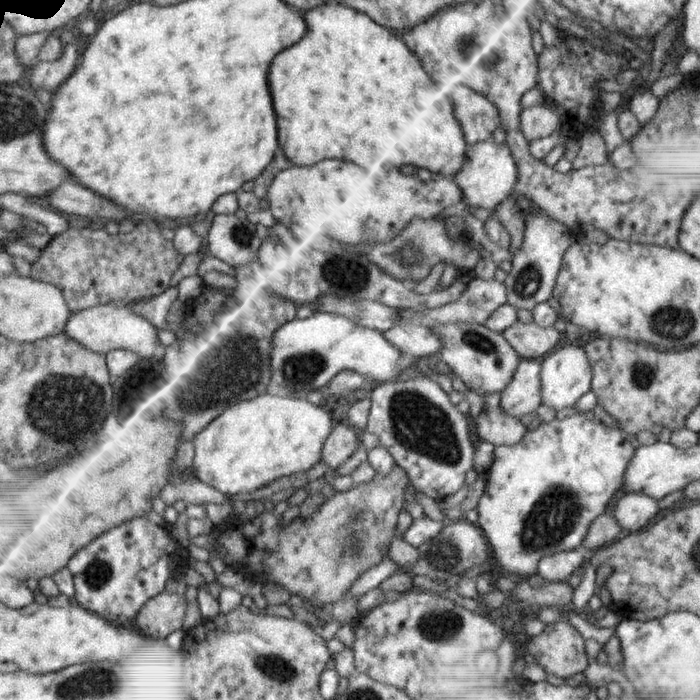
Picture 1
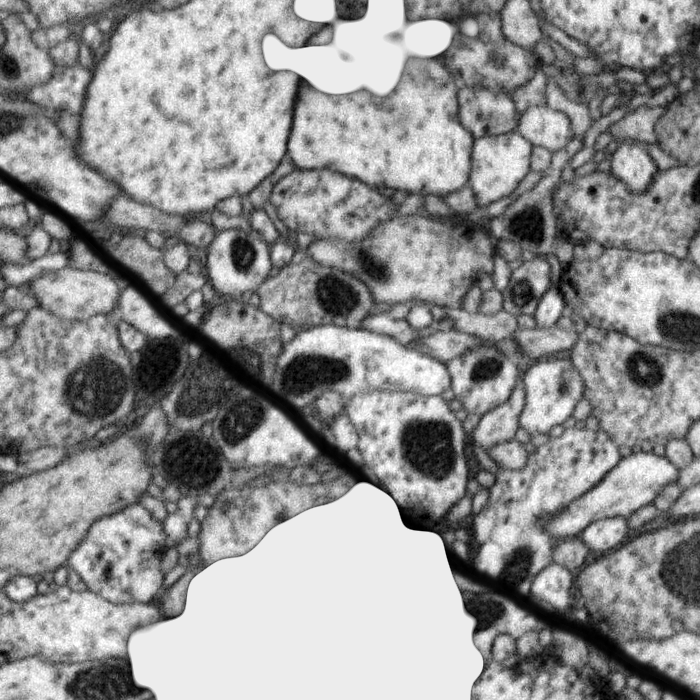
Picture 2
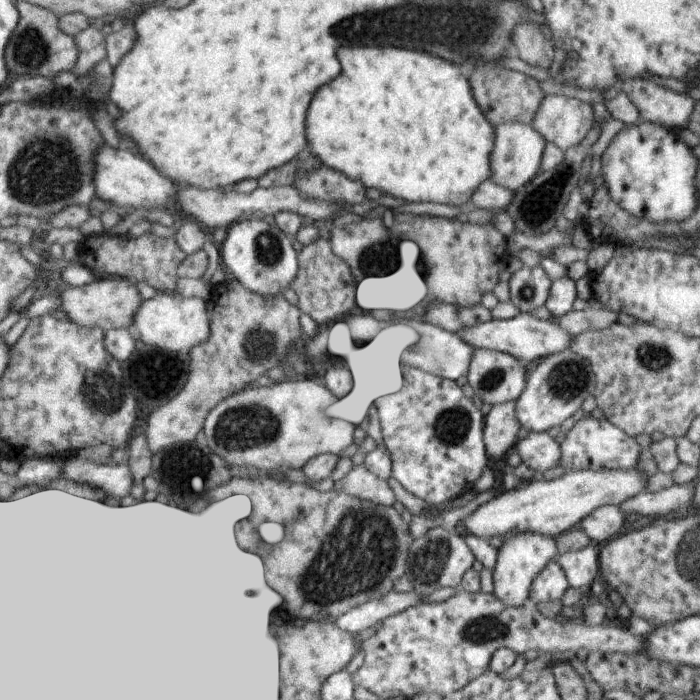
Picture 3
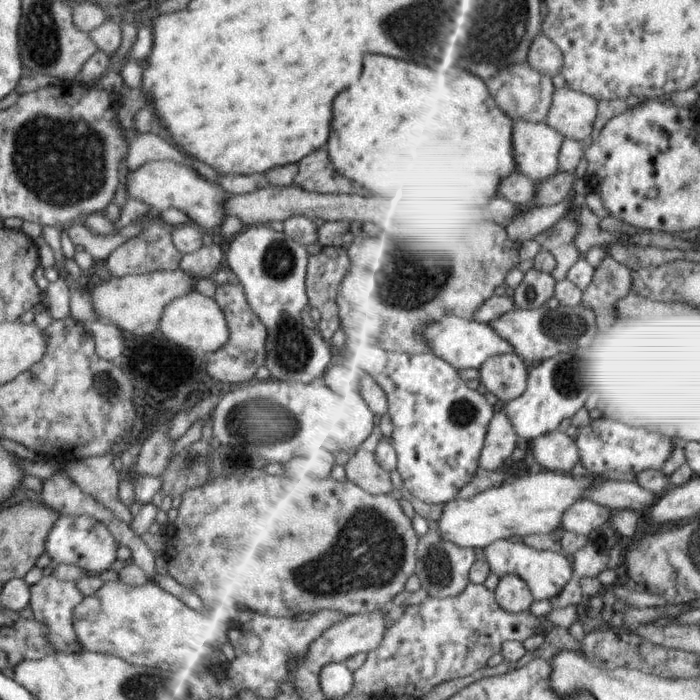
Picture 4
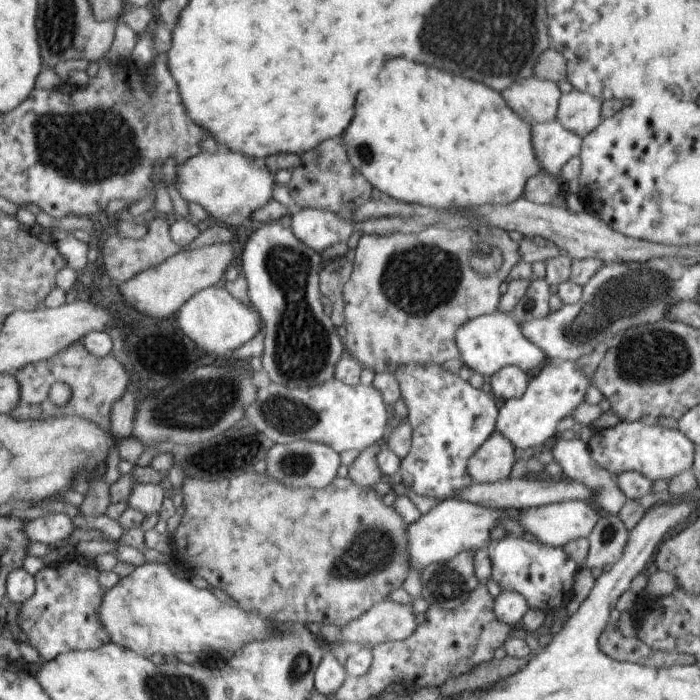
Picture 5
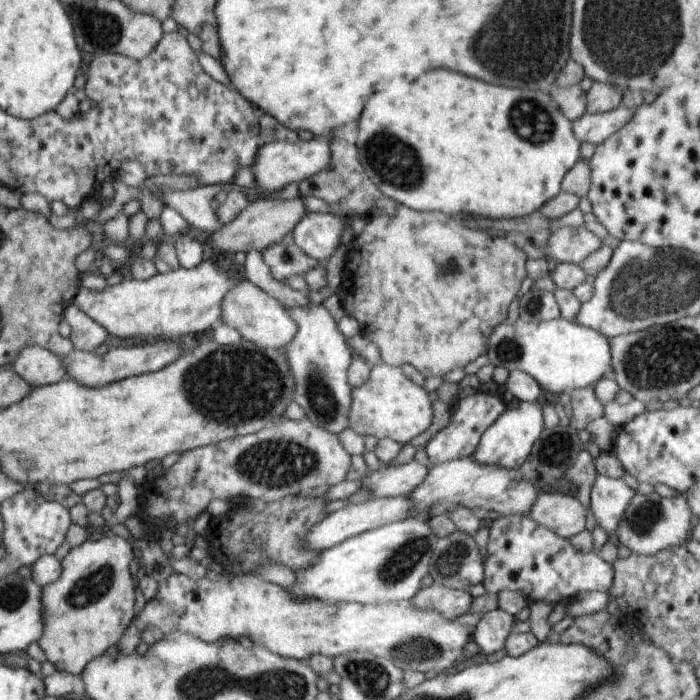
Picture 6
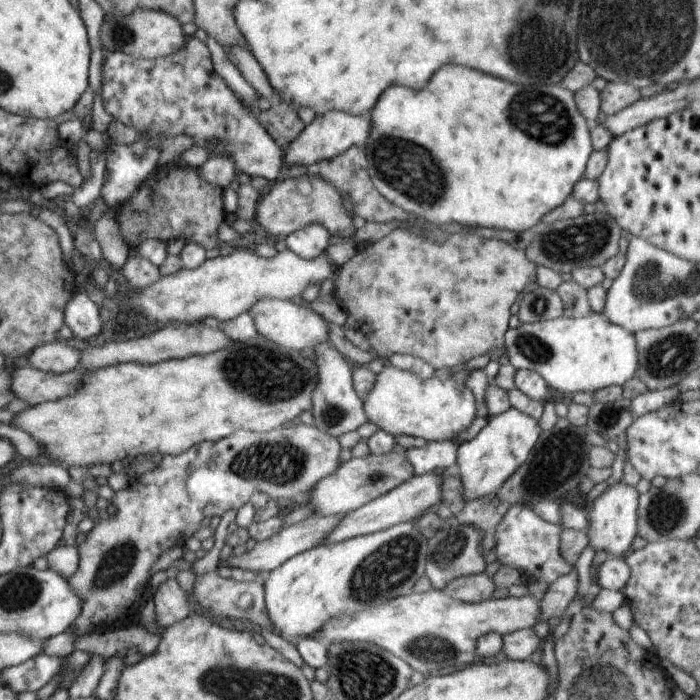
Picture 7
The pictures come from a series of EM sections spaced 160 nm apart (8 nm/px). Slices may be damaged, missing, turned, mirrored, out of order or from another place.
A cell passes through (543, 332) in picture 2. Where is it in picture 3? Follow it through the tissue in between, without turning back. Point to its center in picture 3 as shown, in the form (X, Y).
(595, 317)

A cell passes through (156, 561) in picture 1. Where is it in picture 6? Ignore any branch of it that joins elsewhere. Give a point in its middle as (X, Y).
(33, 527)

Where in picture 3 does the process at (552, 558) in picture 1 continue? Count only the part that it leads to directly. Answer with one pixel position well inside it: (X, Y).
(581, 567)

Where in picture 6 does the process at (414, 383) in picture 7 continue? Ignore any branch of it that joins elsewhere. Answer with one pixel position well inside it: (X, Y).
(389, 406)

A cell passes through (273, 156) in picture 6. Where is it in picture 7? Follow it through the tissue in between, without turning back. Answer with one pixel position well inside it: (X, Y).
(334, 133)

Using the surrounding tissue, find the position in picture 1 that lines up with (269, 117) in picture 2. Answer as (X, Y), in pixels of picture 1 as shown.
(272, 113)

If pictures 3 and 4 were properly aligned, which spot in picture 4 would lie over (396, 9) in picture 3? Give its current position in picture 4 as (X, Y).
(394, 13)

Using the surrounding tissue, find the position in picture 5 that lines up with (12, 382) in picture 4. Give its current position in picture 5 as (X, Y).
(14, 378)

